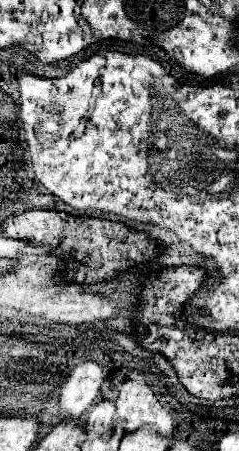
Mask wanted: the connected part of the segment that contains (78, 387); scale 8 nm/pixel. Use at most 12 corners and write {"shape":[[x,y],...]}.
{"shape":[[100,361],[74,367],[60,391],[60,413],[80,419],[98,399]]}

